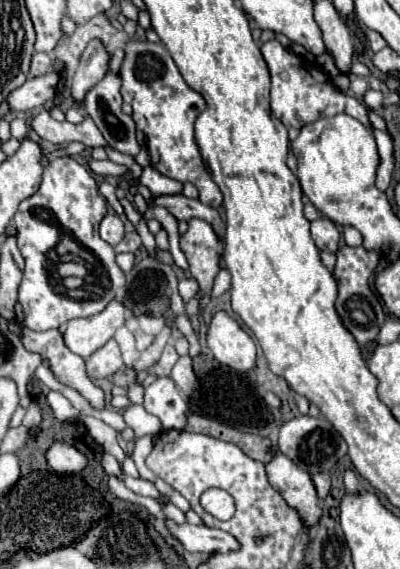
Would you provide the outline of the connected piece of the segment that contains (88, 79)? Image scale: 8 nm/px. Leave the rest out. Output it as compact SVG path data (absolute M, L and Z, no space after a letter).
M98 39L90 41L86 51L80 57L80 65L70 81L70 93L76 101L82 101L82 97L86 95L86 91L90 87L94 87L108 71L110 65L110 53L106 49L106 45Z

